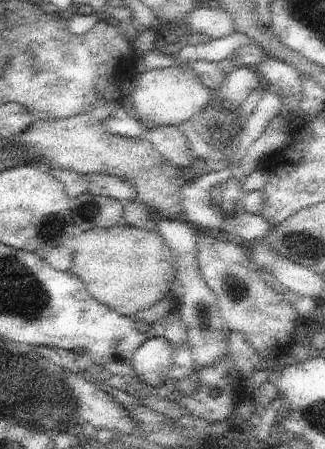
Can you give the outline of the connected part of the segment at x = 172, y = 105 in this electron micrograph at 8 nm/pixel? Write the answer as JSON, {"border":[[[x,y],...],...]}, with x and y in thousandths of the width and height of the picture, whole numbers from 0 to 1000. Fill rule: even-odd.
{"border":[[[520,147],[508,154],[452,156],[415,171],[412,203],[400,209],[415,265],[449,294],[480,281],[575,283],[585,267],[622,249],[649,225],[649,200],[622,187],[609,163],[575,147]]]}

